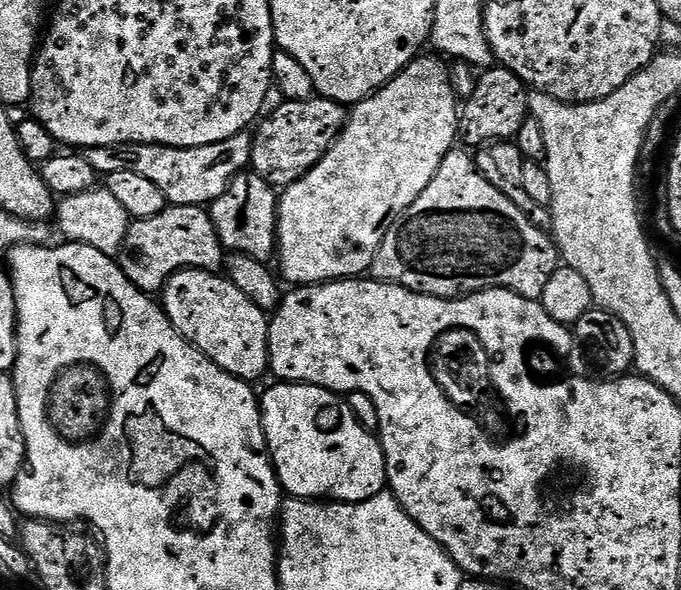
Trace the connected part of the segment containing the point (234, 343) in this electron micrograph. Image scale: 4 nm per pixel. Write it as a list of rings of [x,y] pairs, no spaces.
[[[184,268],[165,282],[163,296],[162,307],[170,323],[223,372],[229,372],[239,380],[256,382],[263,372],[269,371],[269,317],[254,306],[254,302],[250,302],[250,298],[246,298],[246,294],[242,294],[227,275],[202,268]]]

